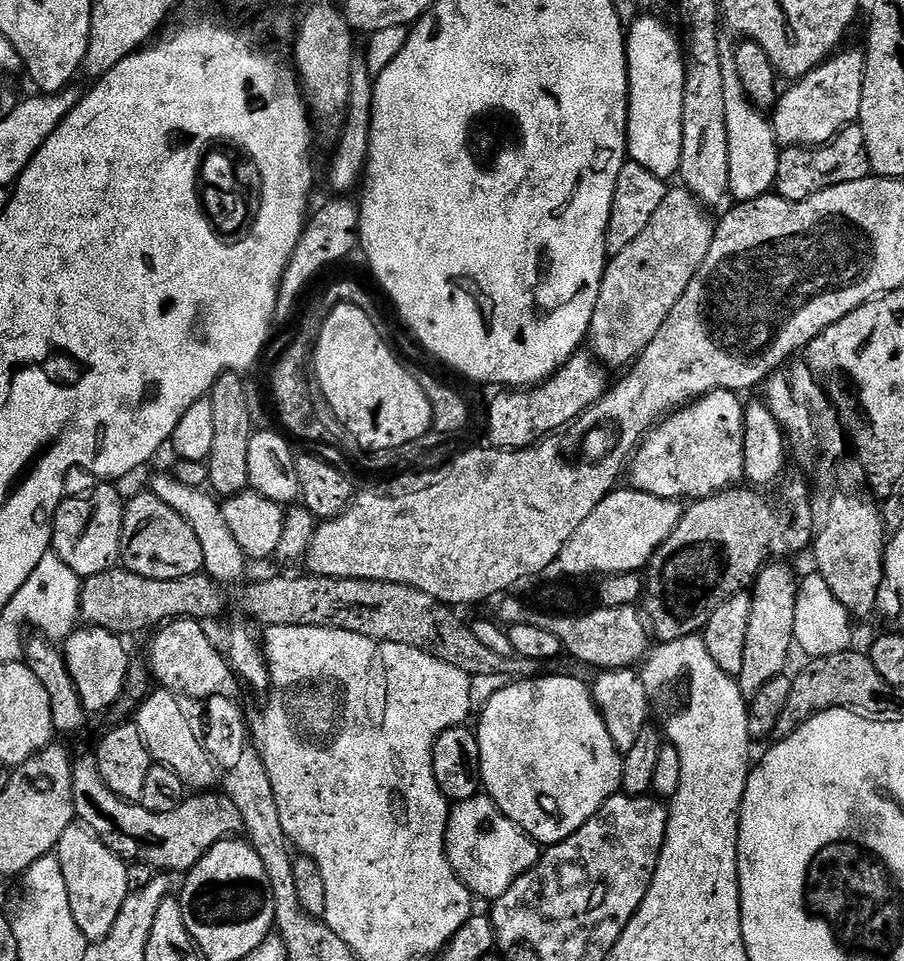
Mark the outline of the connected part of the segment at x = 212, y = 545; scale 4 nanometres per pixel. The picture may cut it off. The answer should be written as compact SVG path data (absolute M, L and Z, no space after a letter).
M172 474L154 477L150 491L152 495L162 498L162 502L166 502L166 506L170 506L170 510L178 510L182 514L182 518L186 518L190 522L190 530L194 530L194 534L198 534L198 542L202 542L203 571L207 575L224 586L232 583L235 585L245 579L245 577L243 578L244 564L246 565L244 551L242 546L238 546L234 534L230 534L230 526L226 526L221 501L211 491L186 486Z

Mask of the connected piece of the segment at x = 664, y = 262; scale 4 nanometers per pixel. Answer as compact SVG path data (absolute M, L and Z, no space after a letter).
M683 186L673 187L662 198L662 206L658 206L646 230L626 250L609 259L590 329L590 352L601 365L631 365L654 342L654 334L662 330L662 322L670 318L670 310L678 306L678 298L686 294L686 286L690 286L710 250L716 224L704 212L705 205L694 193Z

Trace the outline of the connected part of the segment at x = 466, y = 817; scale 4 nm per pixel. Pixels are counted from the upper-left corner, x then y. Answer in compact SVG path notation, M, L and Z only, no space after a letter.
M487 794L457 800L451 805L444 845L454 874L473 897L480 899L481 896L485 902L502 898L502 894L522 878L522 874L540 861L542 851L541 845L526 835Z

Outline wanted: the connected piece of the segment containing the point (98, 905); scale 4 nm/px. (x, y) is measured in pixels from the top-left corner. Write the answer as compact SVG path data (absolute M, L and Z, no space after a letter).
M73 826L62 834L56 843L54 855L62 866L62 878L66 878L66 890L70 890L70 910L74 910L74 922L89 942L104 940L114 927L114 921L128 897L126 874L128 864L115 856L89 828Z

